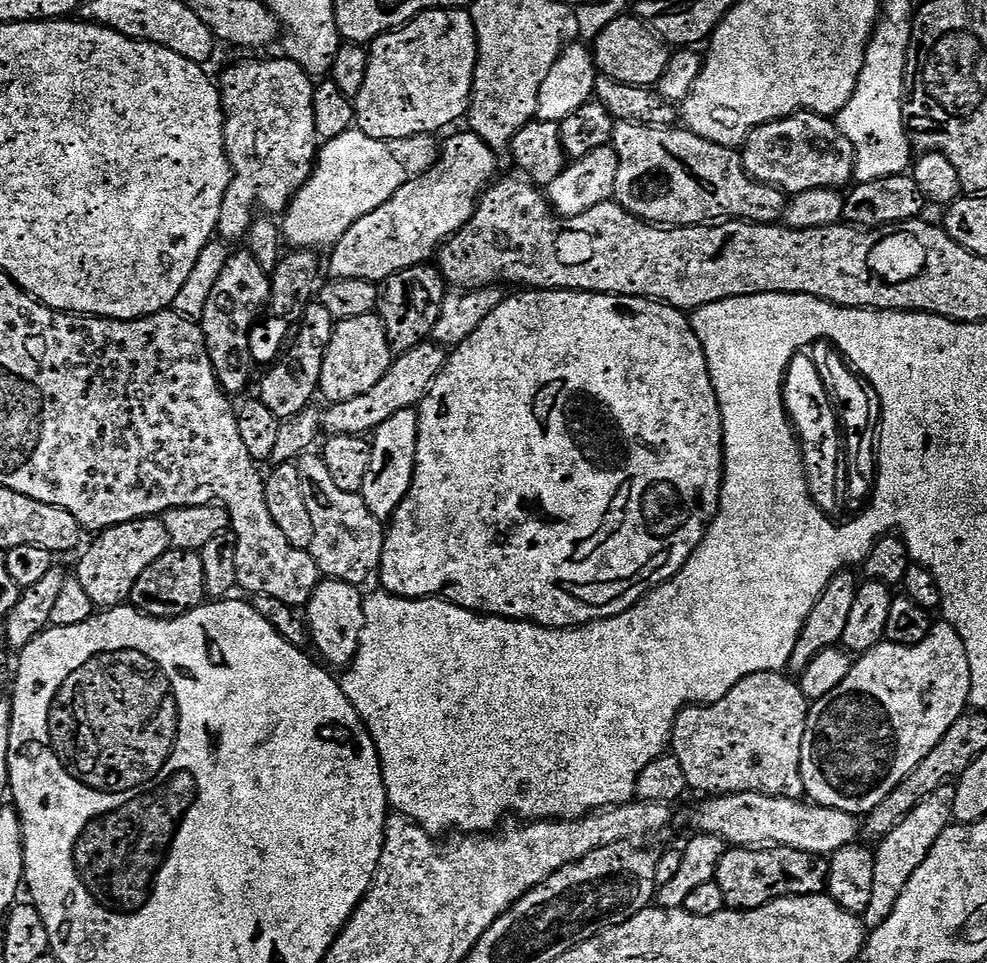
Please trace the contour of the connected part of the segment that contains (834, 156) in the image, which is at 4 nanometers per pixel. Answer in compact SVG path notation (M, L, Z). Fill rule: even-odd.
M795 112L781 120L758 126L744 139L742 145L744 169L754 179L763 184L780 188L785 194L795 194L806 190L822 190L823 188L843 189L844 183L853 179L856 170L854 146L846 134L842 134L839 123L827 116L819 116L813 112Z

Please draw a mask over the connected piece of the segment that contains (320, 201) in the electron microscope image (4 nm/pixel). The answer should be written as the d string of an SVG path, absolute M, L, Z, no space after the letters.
M353 130L327 141L319 149L312 176L298 190L282 216L282 236L296 250L331 249L366 214L378 210L406 182L436 165L438 140L435 135L401 140L379 140Z

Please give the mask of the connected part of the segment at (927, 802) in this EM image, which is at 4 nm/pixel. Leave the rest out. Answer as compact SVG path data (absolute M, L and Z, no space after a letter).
M955 783L942 785L934 794L926 794L910 814L886 838L875 845L874 851L874 886L870 893L870 906L862 914L862 919L869 929L882 926L894 906L898 906L898 898L902 898L902 890L906 890L906 882L914 878L914 870L926 862L926 854L934 850L934 842L942 838L942 830L946 830L954 823L954 798L956 797Z

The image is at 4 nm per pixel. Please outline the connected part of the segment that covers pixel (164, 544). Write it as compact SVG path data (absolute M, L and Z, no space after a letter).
M155 516L122 522L99 533L93 540L96 541L88 549L85 547L79 553L80 565L74 572L74 578L86 594L90 594L90 602L94 602L100 610L121 607L131 597L134 582L138 582L147 568L158 562L158 558L162 558L170 547L163 519Z

